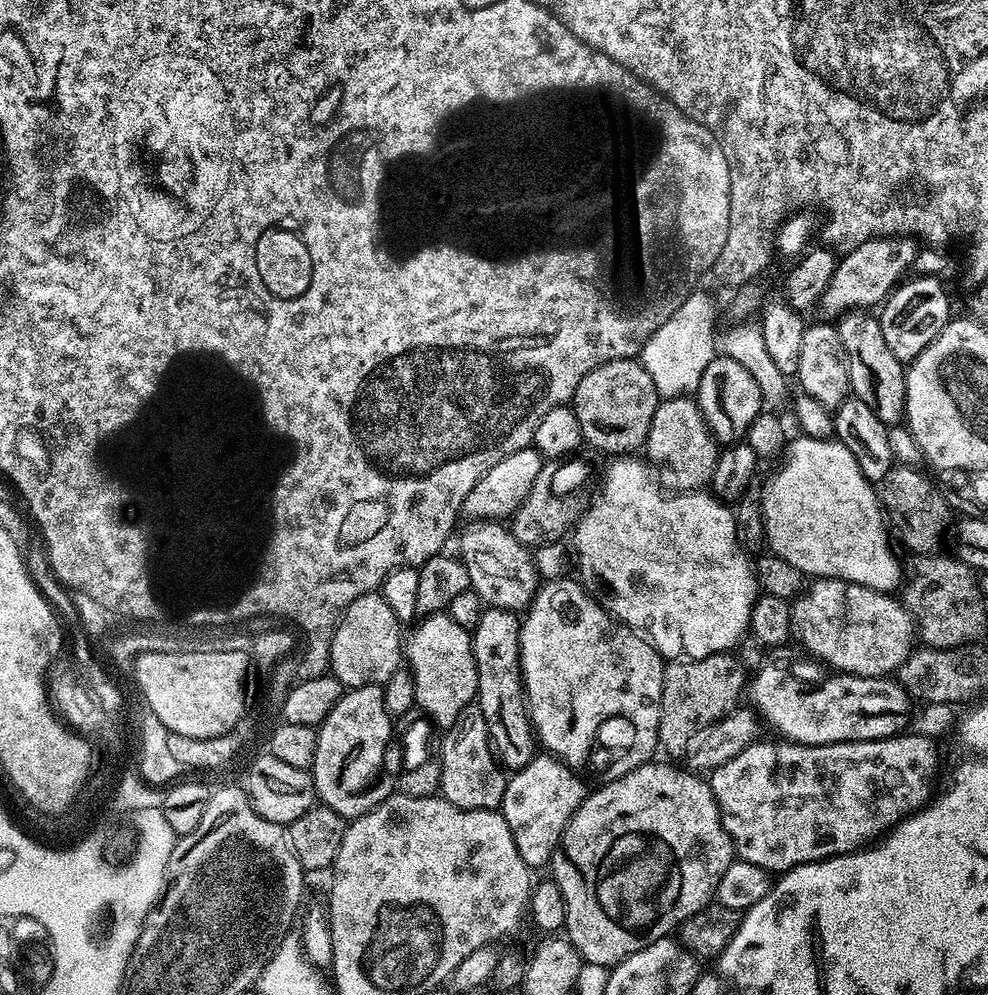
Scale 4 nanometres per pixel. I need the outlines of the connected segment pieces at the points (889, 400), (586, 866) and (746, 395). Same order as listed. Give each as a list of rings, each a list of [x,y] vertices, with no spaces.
[[[868,310],[846,312],[839,317],[835,330],[848,365],[851,395],[866,402],[866,406],[870,406],[870,410],[878,414],[882,423],[889,426],[899,425],[905,419],[906,368],[901,360],[890,354],[890,346],[886,346],[879,319]]]
[[[656,763],[640,764],[634,770],[627,772],[625,776],[604,782],[604,785],[597,792],[589,791],[578,806],[576,813],[568,819],[568,825],[564,828],[564,834],[560,838],[559,847],[562,852],[564,848],[564,856],[560,856],[561,854],[553,855],[550,861],[551,867],[561,868],[564,871],[555,874],[554,881],[559,886],[561,897],[565,902],[563,927],[566,931],[568,930],[567,943],[571,944],[587,963],[615,966],[632,952],[642,950],[646,945],[654,943],[655,940],[665,939],[671,933],[668,932],[671,928],[679,929],[688,917],[695,916],[696,913],[713,903],[722,874],[734,861],[732,839],[720,820],[720,811],[712,793],[711,783],[705,777],[704,780],[700,777],[703,775],[697,774],[687,767],[685,767],[686,769],[675,768],[672,764]]]
[[[717,354],[702,370],[702,382],[694,397],[704,417],[709,432],[717,445],[731,446],[743,441],[748,435],[750,422],[762,410],[758,382],[750,378],[750,374],[734,358]]]

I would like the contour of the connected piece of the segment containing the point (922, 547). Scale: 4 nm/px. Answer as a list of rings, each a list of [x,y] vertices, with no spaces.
[[[894,466],[879,481],[878,495],[889,525],[900,535],[900,540],[912,554],[932,554],[944,540],[944,535],[953,527],[954,509],[949,497],[935,483],[931,484],[915,467]]]

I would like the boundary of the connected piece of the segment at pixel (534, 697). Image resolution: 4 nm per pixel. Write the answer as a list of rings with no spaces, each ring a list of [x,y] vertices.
[[[570,579],[547,581],[523,613],[520,671],[539,743],[568,767],[580,770],[594,752],[596,724],[608,712],[624,712],[624,716],[640,720],[644,736],[658,734],[666,664],[648,639],[621,624]]]

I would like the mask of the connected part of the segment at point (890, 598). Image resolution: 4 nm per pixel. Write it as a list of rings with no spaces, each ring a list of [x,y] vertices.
[[[813,579],[807,585],[806,591],[797,596],[791,605],[795,639],[800,639],[806,651],[813,652],[820,660],[825,660],[837,673],[849,676],[891,677],[904,665],[918,640],[915,620],[903,603],[894,597],[895,595],[861,584],[850,584],[846,580]]]

